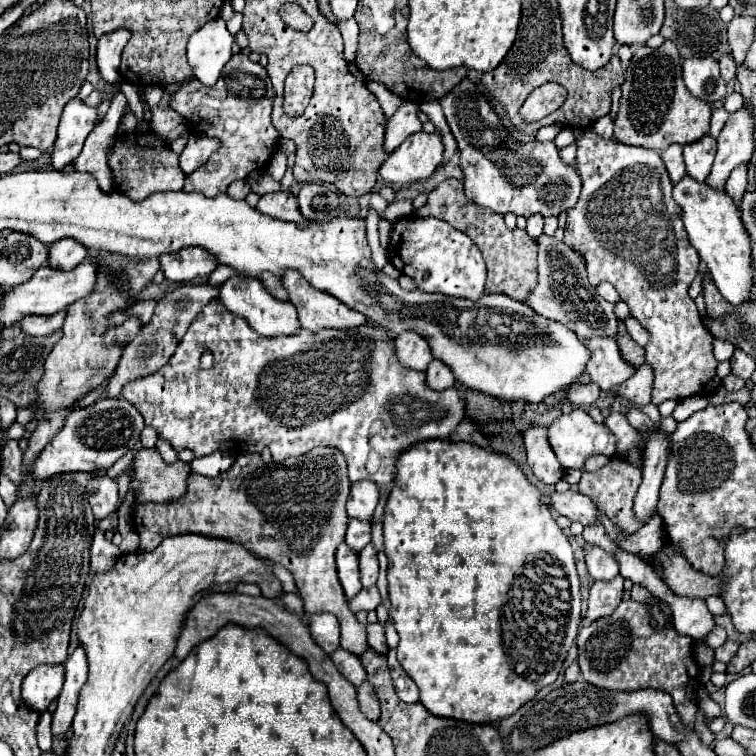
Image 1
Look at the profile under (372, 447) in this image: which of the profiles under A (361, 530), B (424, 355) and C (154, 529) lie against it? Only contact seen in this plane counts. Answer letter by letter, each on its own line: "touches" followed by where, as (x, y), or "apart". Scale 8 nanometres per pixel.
A: apart
B: touches (399, 360)
C: touches (321, 447)

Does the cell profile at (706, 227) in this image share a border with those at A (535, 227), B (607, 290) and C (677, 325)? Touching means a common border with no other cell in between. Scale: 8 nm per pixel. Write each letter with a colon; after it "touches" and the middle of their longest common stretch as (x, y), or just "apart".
A: apart
B: apart
C: touches (689, 242)

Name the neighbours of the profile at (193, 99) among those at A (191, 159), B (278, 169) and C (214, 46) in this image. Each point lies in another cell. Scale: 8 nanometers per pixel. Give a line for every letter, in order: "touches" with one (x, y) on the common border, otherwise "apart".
A: touches (210, 154)
B: touches (271, 159)
C: touches (217, 79)

